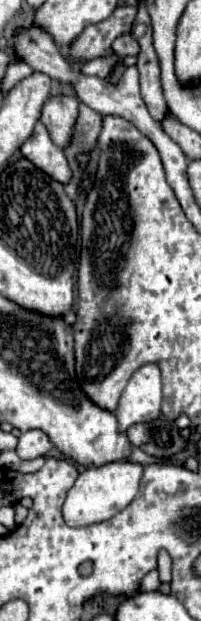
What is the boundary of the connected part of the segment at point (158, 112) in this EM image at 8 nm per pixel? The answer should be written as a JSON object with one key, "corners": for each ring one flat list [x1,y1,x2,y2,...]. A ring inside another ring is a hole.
{"corners":[[152,32,144,36,134,36,140,44,140,54,138,54,138,70,140,70,140,90,142,98,152,114,154,120,162,120,166,114,166,100,162,92,162,82,160,82,160,62,152,46]]}

